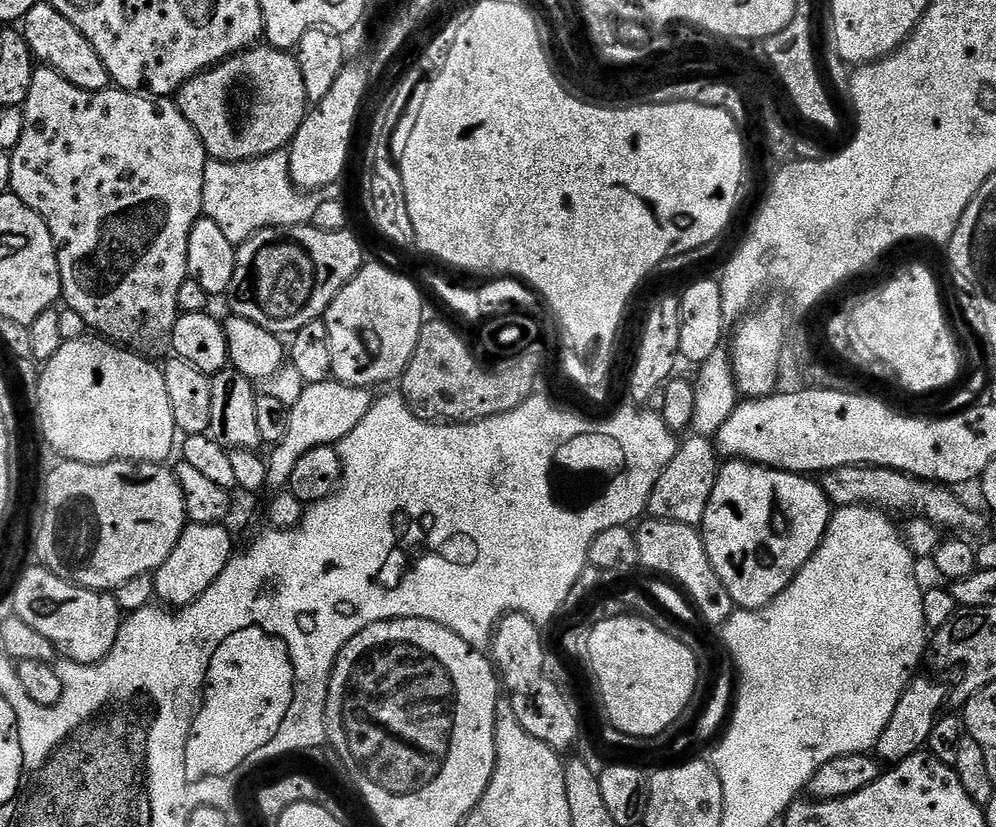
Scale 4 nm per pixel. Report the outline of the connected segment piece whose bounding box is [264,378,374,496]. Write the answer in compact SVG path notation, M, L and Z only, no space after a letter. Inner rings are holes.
M333 378L326 382L307 384L298 402L289 407L286 436L268 456L265 493L273 496L288 488L289 478L298 458L322 445L337 445L369 413L374 396L366 388L350 387Z

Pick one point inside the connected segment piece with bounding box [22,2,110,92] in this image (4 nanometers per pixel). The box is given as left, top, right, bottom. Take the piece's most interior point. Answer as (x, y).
(54, 41)

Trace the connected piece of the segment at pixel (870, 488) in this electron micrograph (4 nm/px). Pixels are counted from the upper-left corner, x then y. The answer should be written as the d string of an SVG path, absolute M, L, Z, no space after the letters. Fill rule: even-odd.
M855 464L854 466L838 466L834 470L823 473L818 483L823 488L826 498L836 508L849 508L859 504L867 504L870 508L878 508L882 512L897 514L908 512L913 517L924 517L941 529L953 528L953 533L968 534L980 528L980 516L972 508L967 508L951 487L937 484L935 480L920 480L917 476L909 476L893 468L879 468L873 464Z

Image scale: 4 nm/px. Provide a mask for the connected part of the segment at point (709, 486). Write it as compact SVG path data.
M692 434L688 438L685 444L683 441L677 447L674 458L670 458L658 482L654 482L654 490L648 499L648 512L657 520L699 529L706 518L706 506L710 506L710 494L714 494L714 482L720 473L722 460L709 437Z

